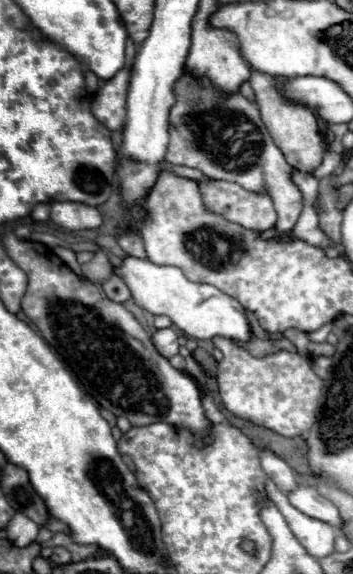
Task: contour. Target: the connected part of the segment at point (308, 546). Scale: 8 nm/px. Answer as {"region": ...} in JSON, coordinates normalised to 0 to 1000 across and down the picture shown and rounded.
{"region":[[[762,833],[751,836],[751,854],[756,854],[762,868],[779,875],[779,882],[796,889],[796,895],[807,899],[836,937],[858,948],[858,955],[881,969],[921,972],[943,962],[943,944],[955,934],[955,923],[943,916],[932,916],[926,909],[909,909],[909,906],[875,902],[858,892],[836,889],[824,882],[824,875],[813,871],[813,864]]]}

